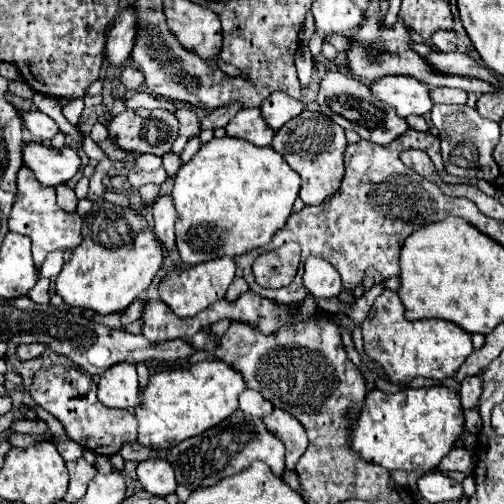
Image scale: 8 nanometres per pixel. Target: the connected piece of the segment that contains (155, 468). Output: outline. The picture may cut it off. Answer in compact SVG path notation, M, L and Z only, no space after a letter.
M144 460L138 462L138 480L142 488L152 496L168 496L176 492L174 470L166 460Z

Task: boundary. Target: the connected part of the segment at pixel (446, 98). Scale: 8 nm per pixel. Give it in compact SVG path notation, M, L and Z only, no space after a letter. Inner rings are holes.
M434 88L430 98L434 104L466 104L468 94L458 88Z

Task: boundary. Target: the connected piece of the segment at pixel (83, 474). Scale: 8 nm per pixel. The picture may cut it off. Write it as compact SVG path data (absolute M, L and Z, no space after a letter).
M78 458L74 462L66 462L66 468L70 472L70 486L68 492L64 494L64 502L76 502L86 494L88 482L96 476L96 468L94 464L86 462L84 458Z

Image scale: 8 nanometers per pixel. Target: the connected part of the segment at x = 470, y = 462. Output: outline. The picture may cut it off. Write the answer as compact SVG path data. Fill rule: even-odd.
M454 448L438 464L438 470L440 472L458 470L458 472L464 472L464 474L472 474L472 470L474 470L474 454L470 450L466 450L466 448Z

